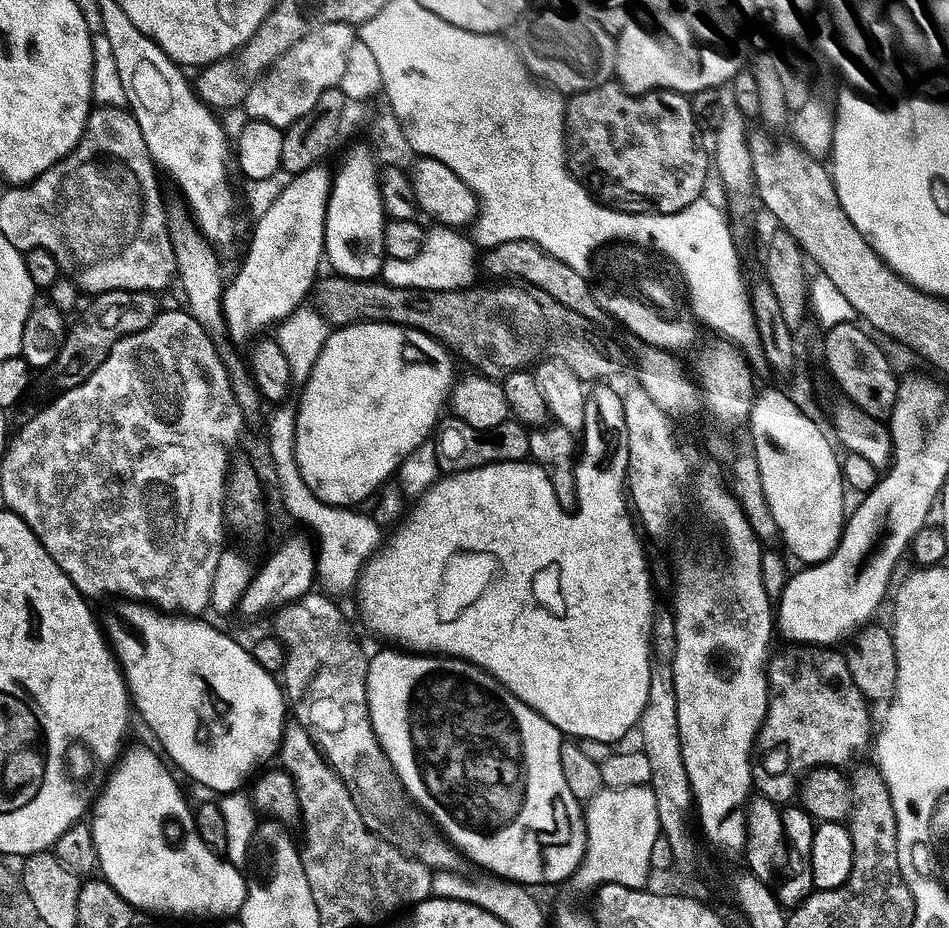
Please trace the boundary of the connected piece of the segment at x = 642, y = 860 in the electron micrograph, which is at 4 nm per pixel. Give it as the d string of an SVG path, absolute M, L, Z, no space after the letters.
M652 787L618 790L609 788L587 801L586 819L588 821L588 849L582 866L576 871L574 885L580 892L595 893L606 884L617 884L623 888L647 889L648 879L652 876L654 863L654 844L661 838L658 814L658 799Z

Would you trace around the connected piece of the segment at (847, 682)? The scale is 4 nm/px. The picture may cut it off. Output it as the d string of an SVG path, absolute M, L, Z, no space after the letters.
M788 646L785 652L771 657L768 670L768 716L760 731L758 755L754 760L752 779L757 793L765 801L777 806L788 806L797 799L800 785L809 772L817 768L843 769L855 756L871 749L874 744L872 712L862 690L854 686L847 655L840 656L831 647Z

